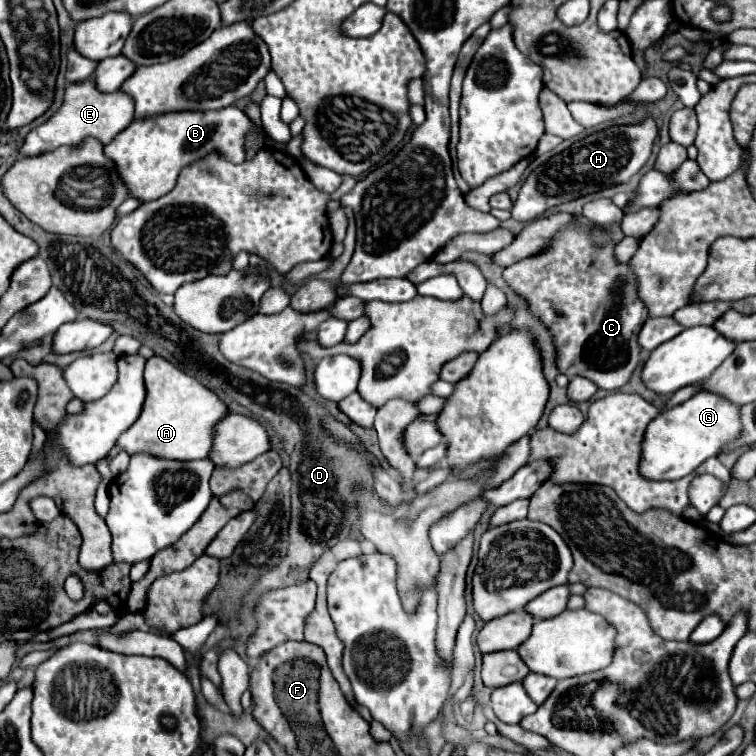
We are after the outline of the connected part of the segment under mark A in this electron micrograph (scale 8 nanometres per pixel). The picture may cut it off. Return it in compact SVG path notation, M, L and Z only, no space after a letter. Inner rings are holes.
M160 356L146 362L144 380L148 388L144 412L140 414L140 420L120 436L118 444L128 454L152 452L156 456L168 456L170 460L206 458L214 444L214 428L224 416L228 416L228 406L218 398L218 394Z

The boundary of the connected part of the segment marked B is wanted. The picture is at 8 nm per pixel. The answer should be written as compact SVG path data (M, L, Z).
M236 106L208 112L166 112L144 120L132 120L124 132L104 146L104 152L110 160L116 160L116 168L120 168L120 176L128 180L132 196L140 202L148 202L168 194L174 188L180 170L210 152L220 152L234 164L244 162L244 136L248 130L252 130L252 124Z

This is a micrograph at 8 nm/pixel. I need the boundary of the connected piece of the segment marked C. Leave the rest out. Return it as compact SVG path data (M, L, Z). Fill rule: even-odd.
M574 214L574 218L572 224L556 232L542 252L508 266L504 280L528 300L534 316L554 332L562 374L592 378L604 390L620 390L640 362L638 334L648 320L648 308L638 296L634 270L614 256L614 246L624 238L620 222L598 226L582 214ZM594 226L610 234L602 246L592 240Z

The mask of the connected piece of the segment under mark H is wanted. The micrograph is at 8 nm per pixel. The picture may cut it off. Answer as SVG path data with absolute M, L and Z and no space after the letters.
M644 118L638 124L610 126L574 142L570 148L552 156L528 174L526 182L520 188L518 200L514 202L512 218L530 222L552 206L576 200L584 194L592 194L620 182L628 182L650 158L656 134L658 128L654 118Z

